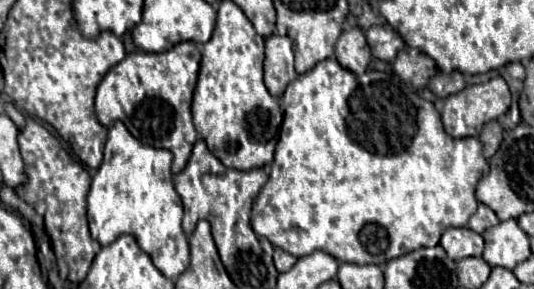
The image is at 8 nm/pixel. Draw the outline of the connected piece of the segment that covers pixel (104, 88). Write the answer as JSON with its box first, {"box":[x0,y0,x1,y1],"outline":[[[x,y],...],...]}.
{"box":[95,41,201,173],"outline":[[[181,41],[161,53],[129,53],[107,71],[97,87],[95,113],[99,123],[111,127],[115,121],[123,121],[131,135],[145,145],[169,149],[173,153],[173,173],[179,173],[187,165],[197,139],[191,117],[191,97],[197,83],[199,61],[201,51],[193,41]]]}

